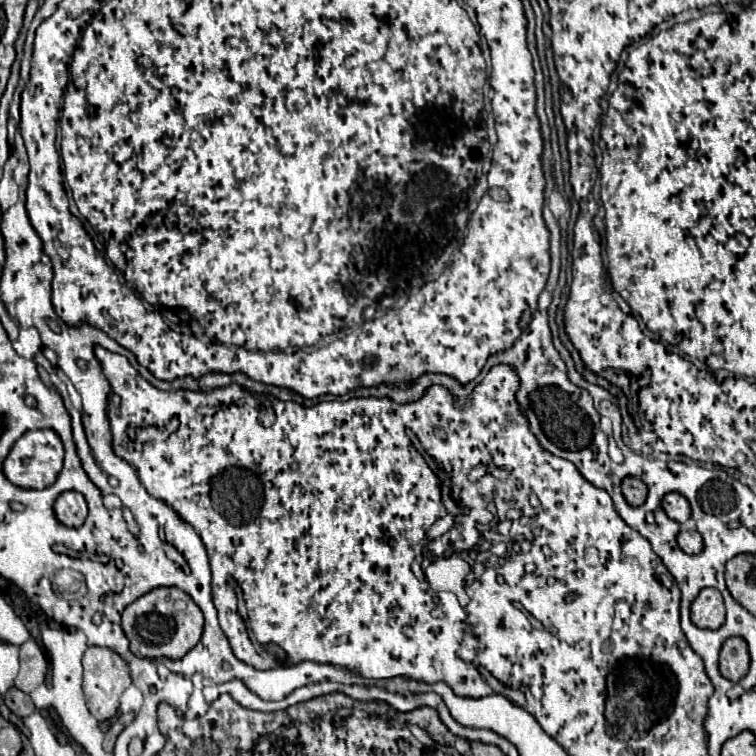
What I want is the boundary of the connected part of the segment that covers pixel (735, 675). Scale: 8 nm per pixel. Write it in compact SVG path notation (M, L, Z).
M728 638L720 648L720 674L732 682L738 682L748 668L748 652L746 642L742 638Z

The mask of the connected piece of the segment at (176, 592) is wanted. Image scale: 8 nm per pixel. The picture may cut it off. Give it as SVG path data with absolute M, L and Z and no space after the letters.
M154 588L148 594L140 596L136 602L132 602L124 614L122 614L122 630L126 634L126 638L130 640L130 650L136 656L142 658L172 658L178 660L182 658L186 652L190 652L202 638L202 628L204 628L204 618L200 608L194 604L194 600L180 588Z

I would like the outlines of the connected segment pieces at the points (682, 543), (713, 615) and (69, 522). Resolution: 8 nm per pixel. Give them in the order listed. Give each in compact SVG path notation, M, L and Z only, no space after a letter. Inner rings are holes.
M682 530L682 532L678 532L676 540L678 540L678 546L682 548L682 552L686 552L686 554L698 554L702 550L702 536L698 536L696 530L692 530L692 532Z
M702 588L690 606L690 620L698 628L718 628L724 622L724 604L716 588Z
M62 492L62 494L56 498L54 512L56 512L58 520L60 520L64 526L78 528L78 526L82 526L84 520L86 520L88 508L86 508L86 500L84 500L84 496L82 496L80 492Z

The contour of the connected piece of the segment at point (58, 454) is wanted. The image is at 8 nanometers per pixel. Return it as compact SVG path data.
M30 430L22 434L12 446L8 458L4 460L4 474L12 484L20 488L42 490L56 482L56 476L62 470L62 458L64 458L64 446L54 430Z

